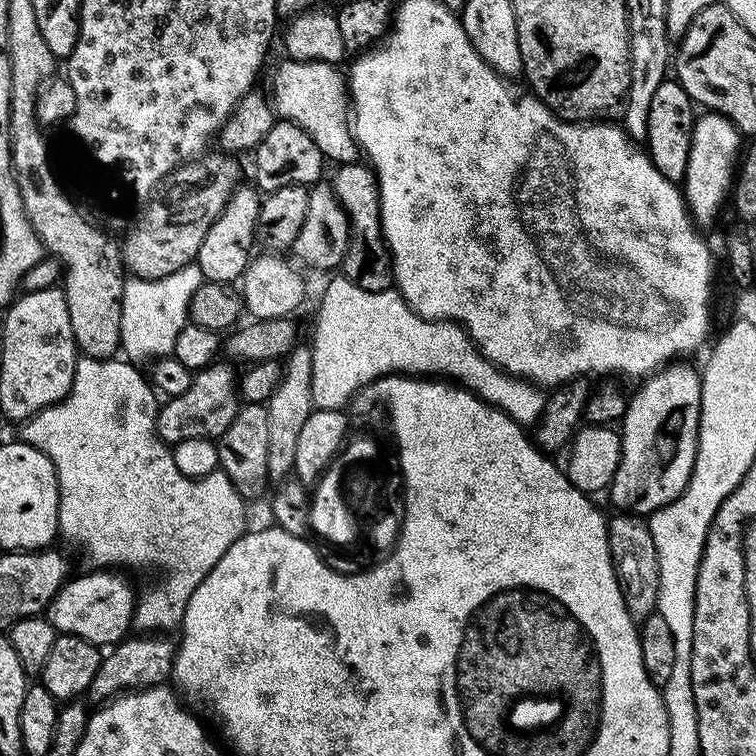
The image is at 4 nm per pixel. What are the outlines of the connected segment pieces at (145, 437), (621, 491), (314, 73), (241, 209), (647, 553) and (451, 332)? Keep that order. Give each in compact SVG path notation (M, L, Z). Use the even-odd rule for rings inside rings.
M81 355L76 362L74 382L70 386L70 394L66 394L66 398L59 400L54 406L44 408L38 415L23 421L19 425L19 439L23 443L42 450L42 454L46 454L46 458L50 458L60 487L59 535L61 537L65 536L74 547L80 548L81 554L92 563L89 565L93 569L128 570L124 568L145 568L148 572L160 572L160 584L152 584L144 593L141 591L137 595L136 610L132 613L132 623L136 628L140 627L138 628L139 631L144 634L168 634L171 633L171 628L179 629L183 625L186 606L190 606L190 598L194 594L194 590L198 590L198 586L204 581L206 574L210 574L210 570L214 570L214 566L220 561L222 554L226 554L226 550L230 550L230 546L234 546L234 542L238 542L238 538L244 536L246 529L249 527L248 512L244 509L245 497L240 496L238 490L234 490L234 482L230 482L230 478L226 473L217 470L206 474L206 478L191 480L186 478L186 474L182 474L182 470L178 470L178 466L174 466L171 447L165 444L159 434L156 433L157 393L150 383L149 377L145 373L143 376L139 370L141 369L135 363L124 358L98 360Z
M673 362L655 372L651 376L647 377L643 381L644 384L636 393L631 393L630 399L628 400L628 408L624 412L624 418L622 421L622 435L620 438L620 470L619 475L623 476L640 476L640 492L636 492L636 488L632 484L624 485L620 478L612 481L610 485L610 493L612 492L612 500L617 504L617 509L620 510L632 510L635 504L640 504L639 511L644 514L651 514L656 511L658 502L661 505L674 504L680 499L680 495L686 490L686 486L690 482L690 474L694 470L694 458L696 457L696 451L700 445L700 378L701 373L696 372L688 365L688 362Z
M291 58L284 60L275 68L270 80L273 113L279 119L292 121L306 130L327 161L334 161L337 165L357 163L360 151L352 136L350 97L343 71L328 63Z
M238 186L233 190L224 212L213 222L210 230L206 230L206 238L202 238L202 246L198 246L198 254L194 262L201 268L205 281L213 280L219 284L232 284L239 281L253 259L252 244L254 248L258 240L256 223L260 213L261 197L255 187L244 187Z
M616 514L608 521L608 549L616 571L616 581L622 590L626 610L632 619L643 622L656 612L658 602L658 550L654 546L654 534L647 519L640 514Z
M342 274L333 275L332 278L324 297L320 300L320 309L316 312L316 329L313 330L310 341L312 349L310 390L316 408L343 409L345 407L343 404L368 384L373 384L382 376L403 374L417 378L447 378L459 384L461 388L467 388L475 396L481 396L487 404L502 410L521 426L535 425L540 419L544 412L545 393L537 385L510 376L495 364L491 364L472 343L472 339L461 325L454 324L450 320L422 318L395 290L371 292L362 290L362 286L354 286L354 282L350 282Z

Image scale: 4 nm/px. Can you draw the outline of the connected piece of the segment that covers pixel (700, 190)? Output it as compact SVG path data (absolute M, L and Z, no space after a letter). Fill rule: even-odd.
M704 114L692 127L692 145L690 146L690 162L686 166L686 174L682 181L684 202L695 223L700 226L712 224L720 207L726 204L734 187L734 169L742 156L742 134L725 116Z

